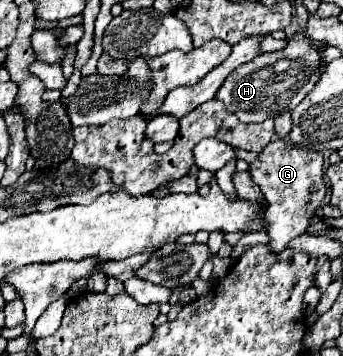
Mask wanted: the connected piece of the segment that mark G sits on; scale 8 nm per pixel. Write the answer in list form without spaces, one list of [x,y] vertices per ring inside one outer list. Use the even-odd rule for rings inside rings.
[[[282,138],[272,140],[258,158],[248,168],[252,182],[260,186],[266,198],[266,220],[268,220],[268,236],[270,248],[280,252],[288,246],[288,242],[306,232],[310,220],[316,216],[316,210],[322,206],[326,196],[326,180],[324,180],[324,156],[314,150],[296,148]]]

